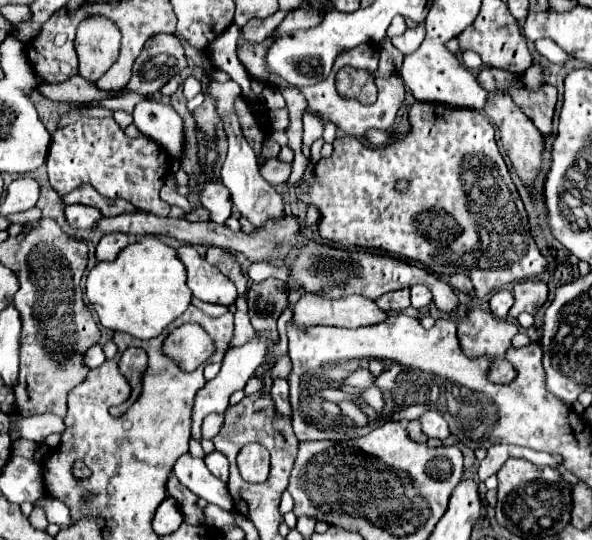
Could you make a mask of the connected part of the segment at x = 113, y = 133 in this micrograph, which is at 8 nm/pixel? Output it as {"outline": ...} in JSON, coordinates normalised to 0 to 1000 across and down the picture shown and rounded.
{"outline":[[[139,217],[95,239],[78,306],[84,343],[98,357],[118,357],[135,346],[135,339],[155,339],[159,350],[179,365],[203,365],[223,380],[264,380],[267,402],[280,402],[287,394],[287,380],[267,361],[287,313],[284,283],[243,250],[230,257],[213,254],[189,217]]]}

